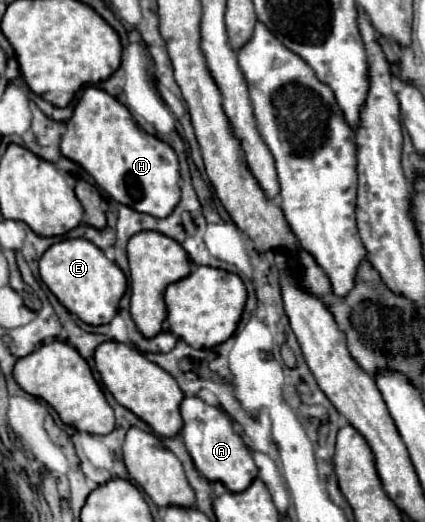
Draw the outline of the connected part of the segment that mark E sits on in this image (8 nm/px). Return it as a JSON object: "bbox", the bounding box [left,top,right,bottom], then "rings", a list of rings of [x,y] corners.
{"bbox":[40,239,126,325],"rings":[[[66,239],[54,243],[54,247],[42,255],[40,279],[72,315],[88,325],[108,323],[116,315],[118,301],[126,291],[126,277],[120,267],[108,261],[106,255],[86,239]]]}

